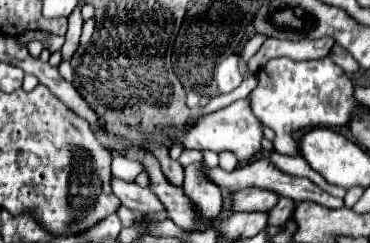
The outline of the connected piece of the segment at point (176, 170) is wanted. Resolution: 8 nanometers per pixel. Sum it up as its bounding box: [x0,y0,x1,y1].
[154,148,184,186]

